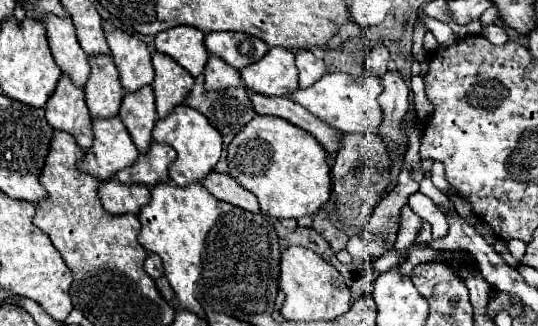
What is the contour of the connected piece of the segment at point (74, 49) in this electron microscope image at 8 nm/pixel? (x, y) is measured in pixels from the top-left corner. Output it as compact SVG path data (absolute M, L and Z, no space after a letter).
M44 16L44 28L46 28L46 38L48 46L52 50L54 62L60 66L62 72L66 72L74 84L84 88L88 80L88 56L80 48L76 40L76 32L72 28L70 16L58 18L58 16Z

